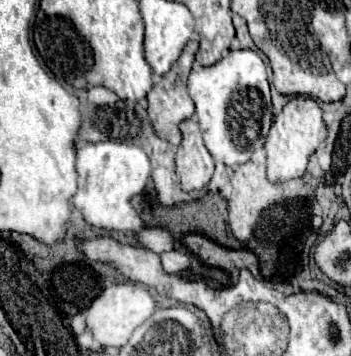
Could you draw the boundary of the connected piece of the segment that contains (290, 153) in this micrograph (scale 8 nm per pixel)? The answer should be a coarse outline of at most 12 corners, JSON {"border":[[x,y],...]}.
{"border":[[291,98],[265,140],[267,178],[301,178],[327,138],[321,106]]}

